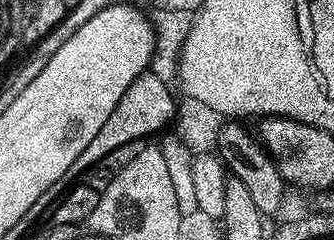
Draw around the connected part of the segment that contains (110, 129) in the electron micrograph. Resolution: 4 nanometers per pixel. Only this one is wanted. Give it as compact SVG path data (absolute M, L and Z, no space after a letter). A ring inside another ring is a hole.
M150 69L144 71L137 77L137 81L133 81L133 85L129 85L129 89L125 89L125 95L121 97L121 101L117 101L117 109L113 109L113 113L109 113L109 121L101 125L101 133L97 133L93 141L89 141L87 155L93 157L99 165L106 156L103 151L107 154L113 153L113 149L118 149L129 141L147 141L150 140L150 135L155 135L158 131L166 132L166 127L170 128L176 118L177 99L171 96L171 91L172 88L156 77ZM97 143L99 151L96 150Z

